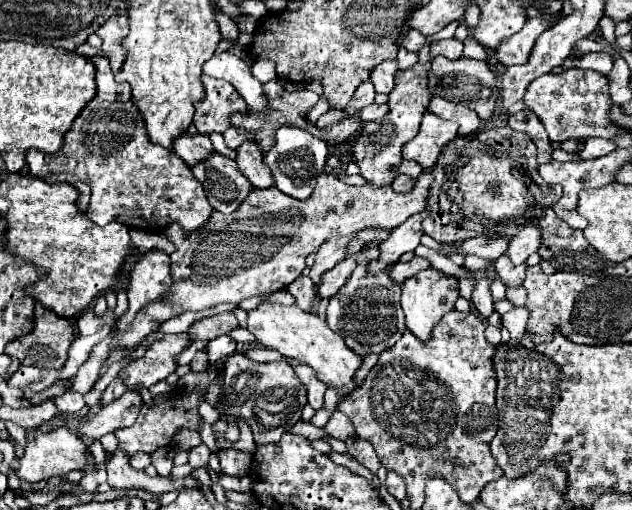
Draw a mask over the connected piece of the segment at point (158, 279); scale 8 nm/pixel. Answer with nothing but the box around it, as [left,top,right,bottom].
[115,250,171,334]

